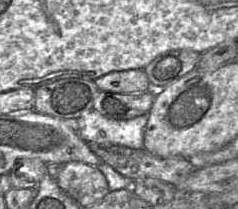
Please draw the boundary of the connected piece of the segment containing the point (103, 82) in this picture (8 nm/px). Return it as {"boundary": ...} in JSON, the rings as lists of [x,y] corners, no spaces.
{"boundary":[[[143,69],[111,71],[94,80],[99,90],[116,93],[143,93],[151,89]]]}

